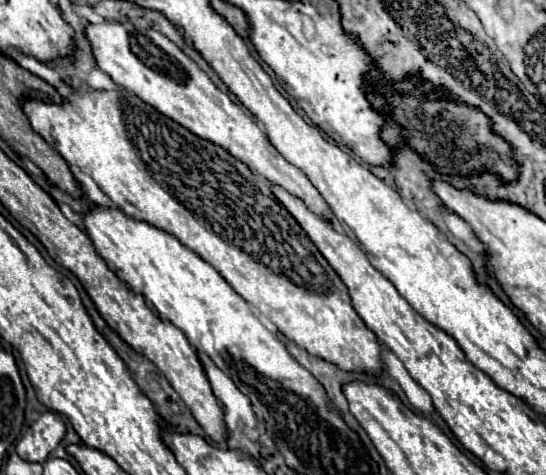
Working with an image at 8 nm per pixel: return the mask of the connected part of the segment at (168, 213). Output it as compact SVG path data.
M69 83L69 95L63 97L61 103L45 103L45 101L33 101L29 97L21 97L21 105L25 115L29 117L31 127L49 143L51 149L55 149L67 163L75 163L83 173L91 175L93 181L107 193L107 197L129 217L139 219L139 221L147 221L159 229L165 229L167 233L175 235L185 247L189 247L191 251L195 251L203 261L207 261L215 271L221 273L221 277L247 301L253 303L261 315L265 315L287 339L295 341L299 347L307 349L311 355L323 357L331 363L335 363L341 369L347 371L367 371L367 373L377 373L383 367L383 361L379 357L381 353L381 345L377 341L377 337L367 329L367 325L361 321L361 317L355 313L355 309L351 307L351 299L347 293L347 287L343 285L343 281L337 277L337 273L331 269L331 265L323 259L323 255L317 251L317 247L311 243L311 239L305 235L305 231L299 227L299 223L287 213L287 209L277 201L277 197L271 193L267 179L259 179L259 175L255 175L245 163L239 163L239 159L235 159L229 151L223 151L223 147L215 145L215 143L207 143L207 139L199 139L197 135L193 135L191 131L187 131L183 125L175 123L173 119L165 117L163 113L159 113L155 107L151 107L149 103L143 103L137 95L125 91L123 87L111 89L111 91L97 91L91 87L75 87Z

